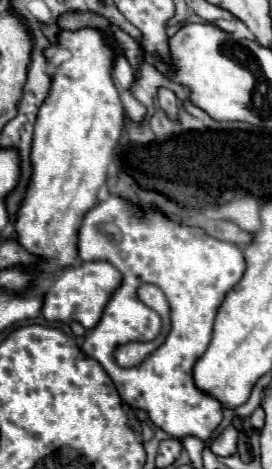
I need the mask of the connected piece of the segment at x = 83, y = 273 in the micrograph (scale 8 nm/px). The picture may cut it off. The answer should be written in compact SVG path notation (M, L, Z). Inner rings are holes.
M84 262L78 268L68 268L46 292L42 314L52 322L80 322L86 330L90 330L100 322L102 312L120 282L120 272L108 262Z

